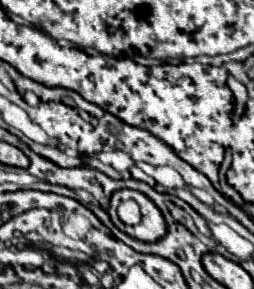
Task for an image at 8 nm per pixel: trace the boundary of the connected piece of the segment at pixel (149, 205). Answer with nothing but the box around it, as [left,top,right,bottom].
[110,189,166,241]

